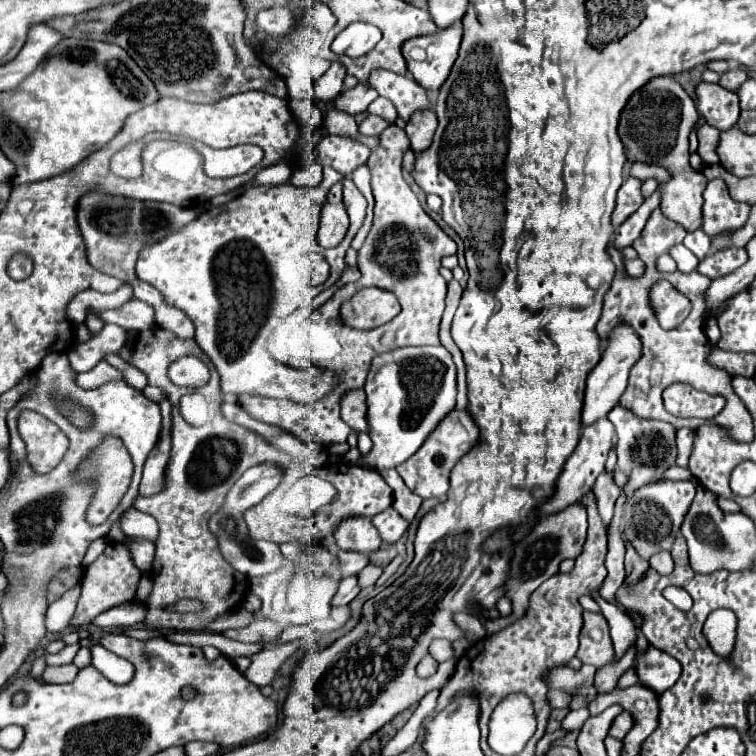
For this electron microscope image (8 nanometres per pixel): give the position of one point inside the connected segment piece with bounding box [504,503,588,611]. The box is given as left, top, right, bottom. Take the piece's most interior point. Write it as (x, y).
(536, 558)

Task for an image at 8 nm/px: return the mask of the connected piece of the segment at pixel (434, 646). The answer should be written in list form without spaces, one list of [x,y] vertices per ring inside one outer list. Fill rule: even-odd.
[[[436,639],[432,641],[429,647],[429,653],[434,657],[434,659],[436,659],[436,661],[438,661],[438,663],[456,658],[450,641],[445,639]]]

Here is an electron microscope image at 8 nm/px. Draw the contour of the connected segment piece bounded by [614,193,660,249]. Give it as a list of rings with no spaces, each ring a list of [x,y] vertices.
[[[654,193],[652,197],[648,197],[648,199],[644,201],[644,205],[642,205],[636,213],[632,213],[632,215],[616,229],[616,233],[614,233],[614,245],[616,245],[618,249],[622,249],[622,247],[626,247],[626,245],[632,245],[632,241],[634,241],[634,239],[640,235],[640,231],[644,229],[648,217],[650,217],[650,213],[652,213],[652,209],[656,209],[658,205],[660,205],[660,195]]]

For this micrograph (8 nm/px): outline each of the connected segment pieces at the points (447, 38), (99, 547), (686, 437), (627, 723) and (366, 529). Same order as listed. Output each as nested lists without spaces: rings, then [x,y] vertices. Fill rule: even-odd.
[[[450,25],[432,35],[408,39],[402,45],[402,55],[414,81],[428,91],[438,91],[458,57],[460,39],[462,25]]]
[[[96,539],[96,541],[90,545],[90,551],[86,553],[86,557],[84,557],[84,561],[82,561],[82,567],[88,567],[90,561],[94,561],[94,559],[104,551],[104,547],[106,547],[106,541],[104,541],[104,539]]]
[[[678,429],[678,431],[676,431],[676,447],[678,447],[676,465],[680,465],[680,467],[686,467],[686,465],[688,465],[692,439],[694,439],[694,431],[692,431],[692,429]]]
[[[623,711],[618,717],[616,717],[610,727],[610,737],[616,737],[616,739],[624,739],[624,735],[632,729],[632,715],[627,711]]]
[[[346,517],[336,525],[334,536],[325,538],[324,543],[336,553],[340,563],[340,551],[360,551],[370,553],[376,551],[380,545],[380,535],[376,533],[376,527],[366,517]],[[336,541],[336,542],[335,542]],[[340,547],[340,548],[339,548]]]

